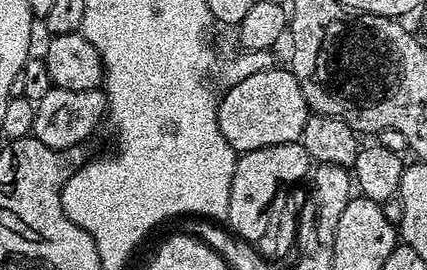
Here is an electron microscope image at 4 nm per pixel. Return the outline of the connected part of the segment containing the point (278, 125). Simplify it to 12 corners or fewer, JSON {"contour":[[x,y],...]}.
{"contour":[[279,65],[225,90],[222,137],[243,153],[297,142],[310,108]]}

